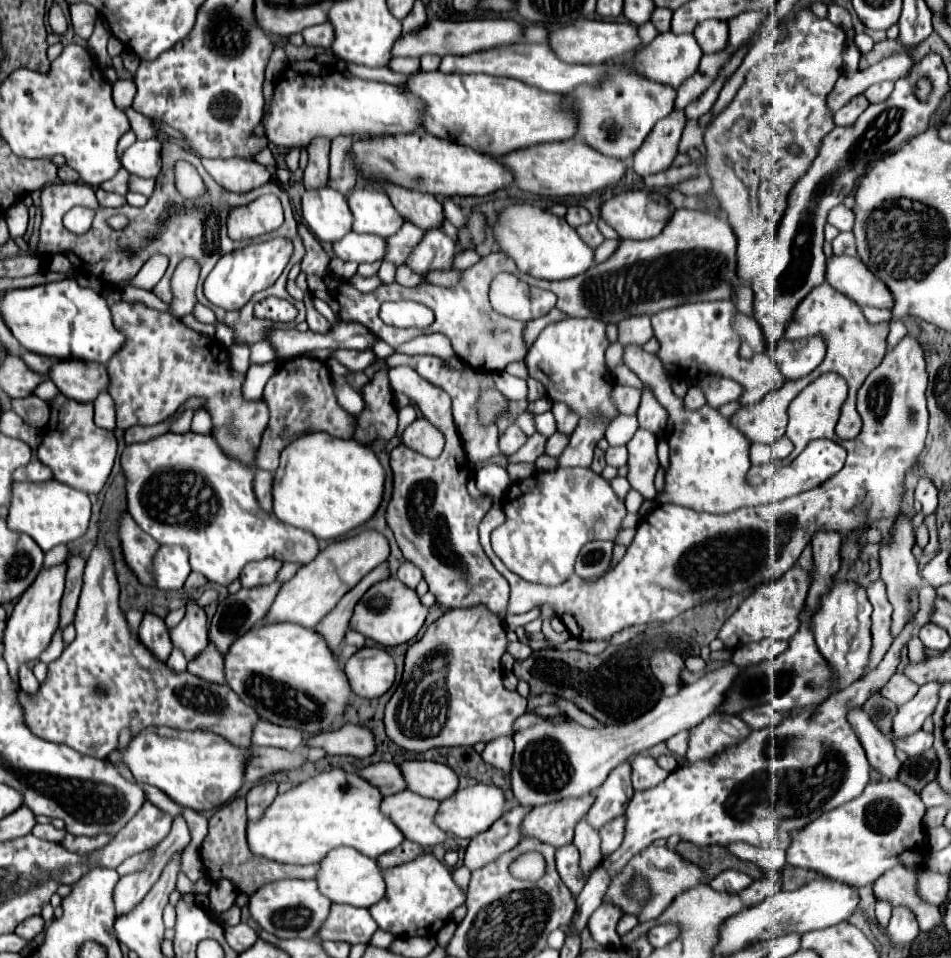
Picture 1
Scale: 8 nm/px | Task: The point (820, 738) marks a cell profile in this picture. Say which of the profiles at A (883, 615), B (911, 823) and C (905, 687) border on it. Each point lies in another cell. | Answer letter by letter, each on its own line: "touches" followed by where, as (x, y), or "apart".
A: touches (890, 646)
B: touches (823, 813)
C: touches (886, 682)

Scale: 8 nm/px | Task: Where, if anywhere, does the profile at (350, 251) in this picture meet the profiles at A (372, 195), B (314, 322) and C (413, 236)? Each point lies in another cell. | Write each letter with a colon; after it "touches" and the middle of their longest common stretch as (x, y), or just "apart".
A: touches (368, 233)
B: apart
C: touches (385, 248)

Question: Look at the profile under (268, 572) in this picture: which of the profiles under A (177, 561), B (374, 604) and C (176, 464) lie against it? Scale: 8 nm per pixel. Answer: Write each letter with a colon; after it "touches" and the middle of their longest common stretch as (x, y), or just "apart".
A: apart
B: apart
C: touches (259, 560)

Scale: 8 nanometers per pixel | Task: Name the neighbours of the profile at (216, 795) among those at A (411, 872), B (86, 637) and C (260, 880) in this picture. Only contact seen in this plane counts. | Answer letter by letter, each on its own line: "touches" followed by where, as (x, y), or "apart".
A: apart
B: touches (192, 730)
C: touches (230, 800)

